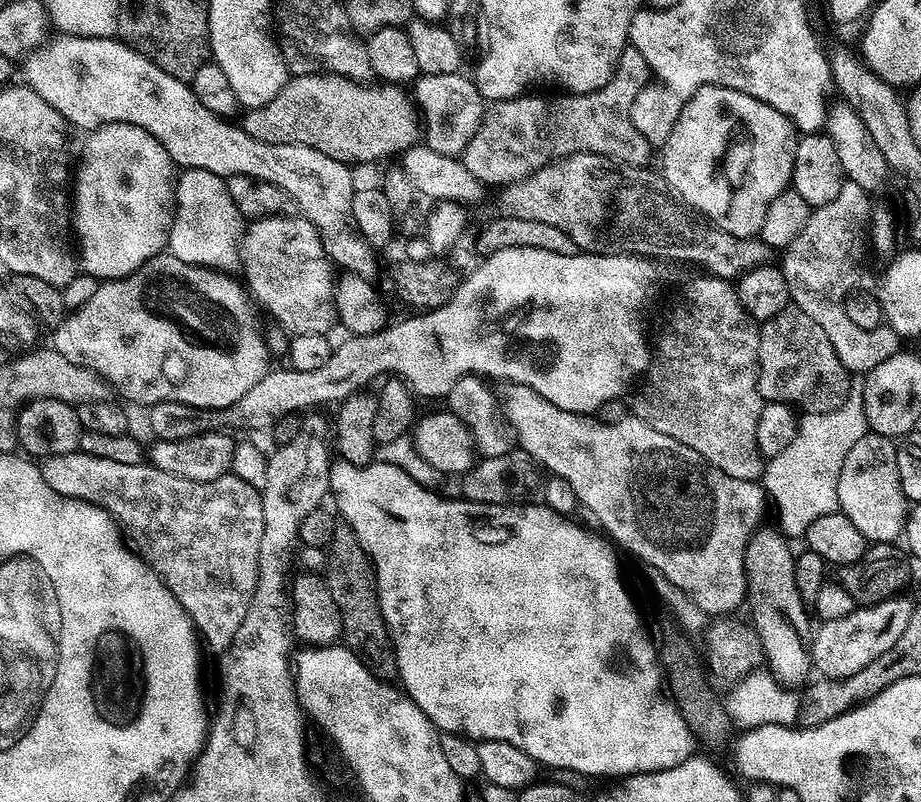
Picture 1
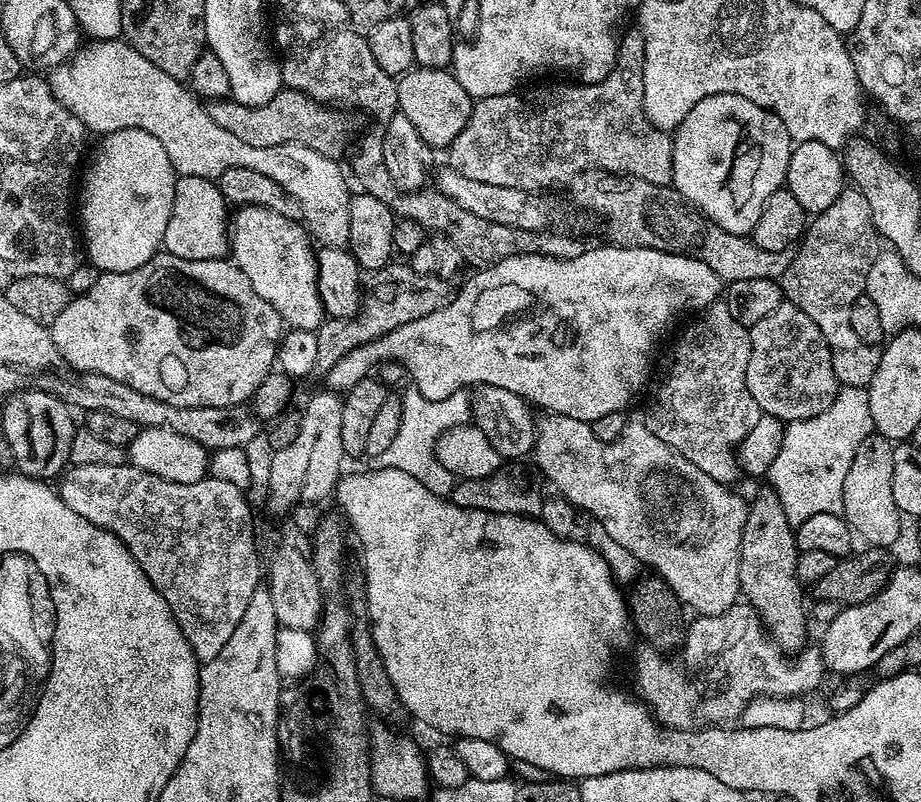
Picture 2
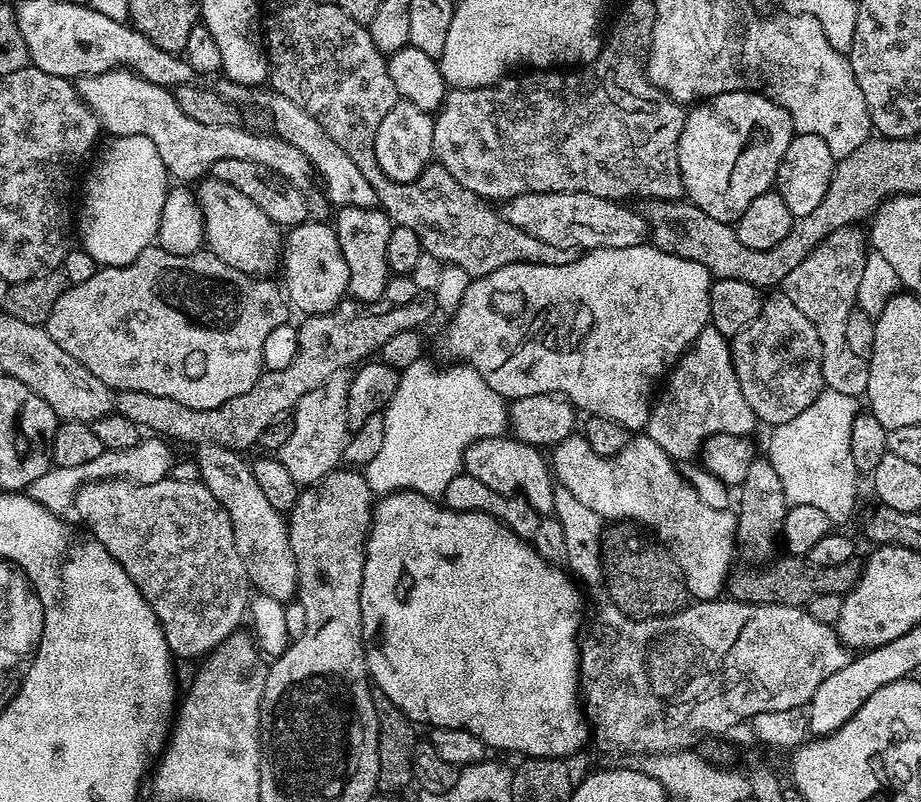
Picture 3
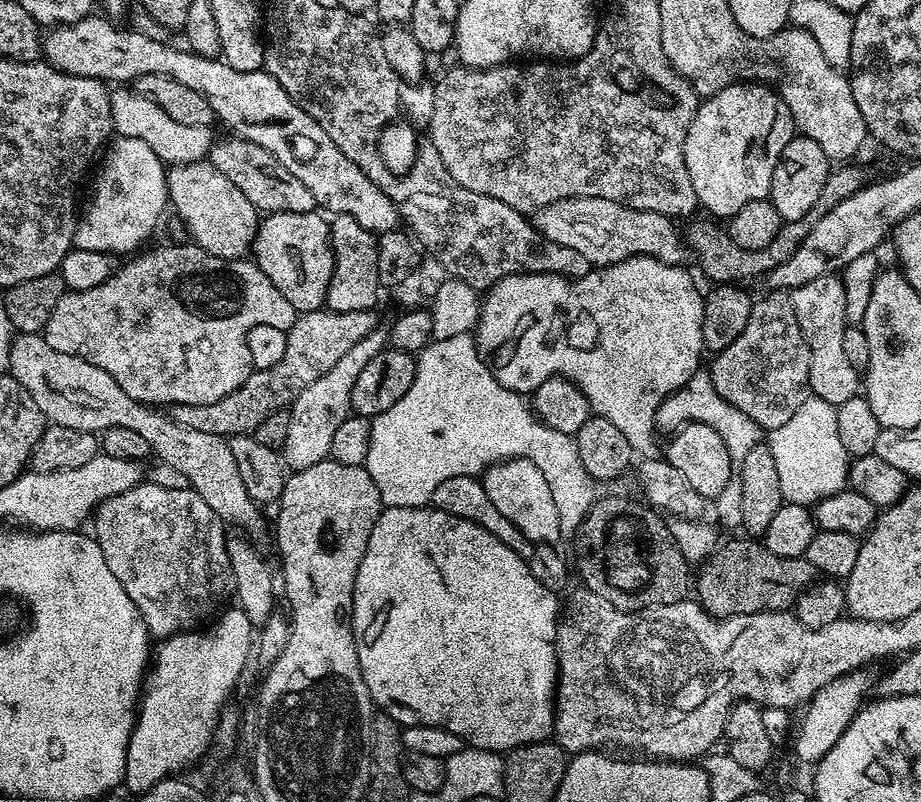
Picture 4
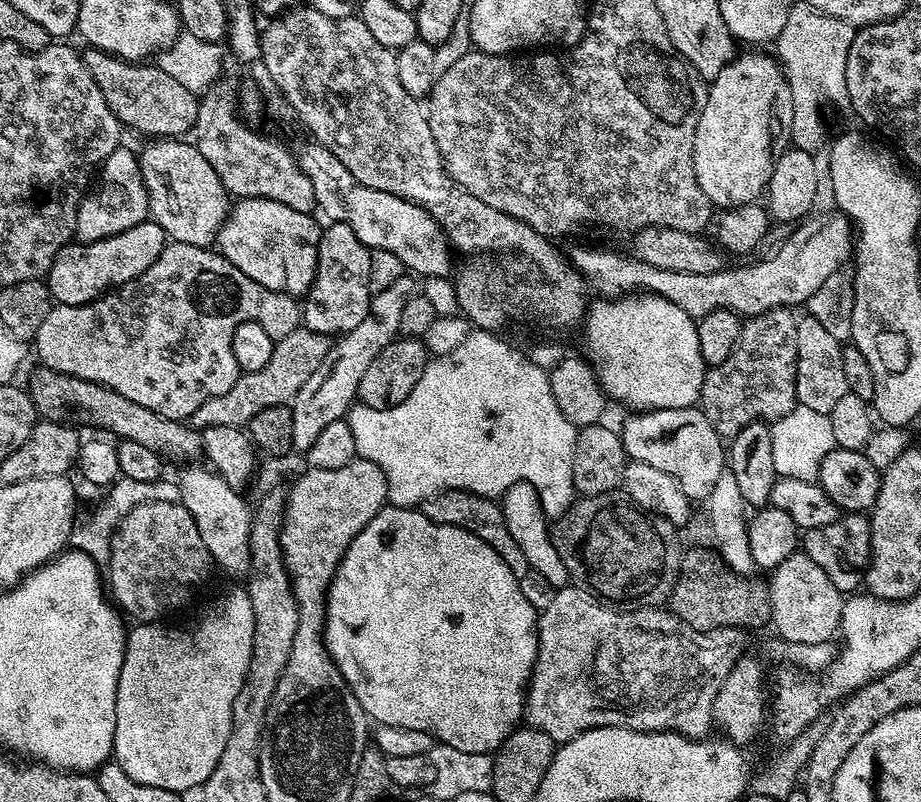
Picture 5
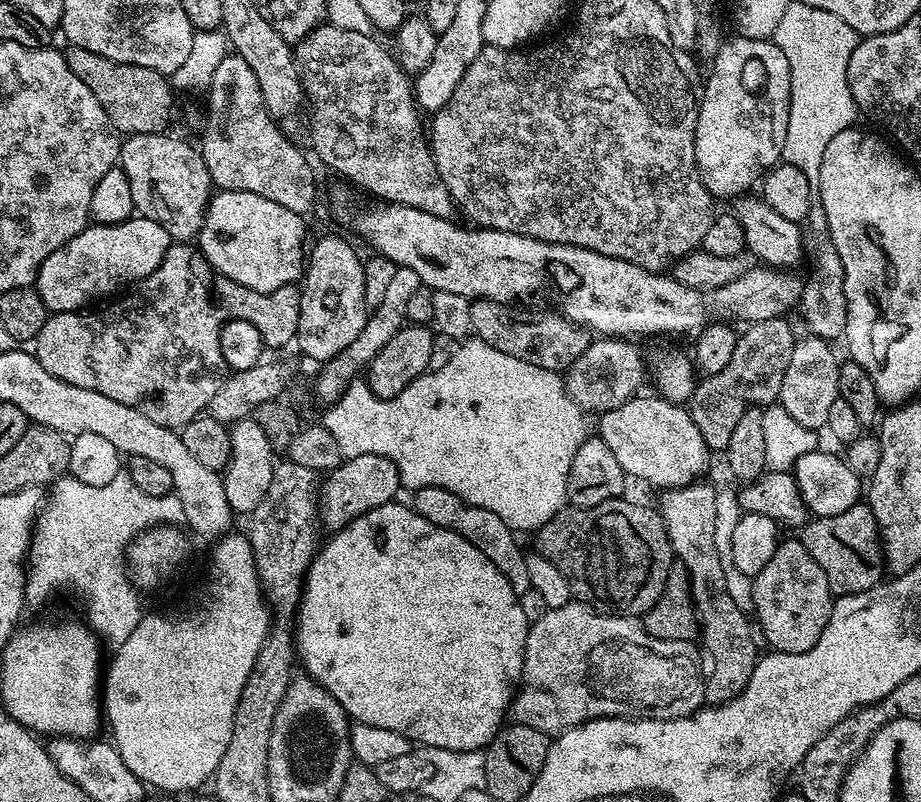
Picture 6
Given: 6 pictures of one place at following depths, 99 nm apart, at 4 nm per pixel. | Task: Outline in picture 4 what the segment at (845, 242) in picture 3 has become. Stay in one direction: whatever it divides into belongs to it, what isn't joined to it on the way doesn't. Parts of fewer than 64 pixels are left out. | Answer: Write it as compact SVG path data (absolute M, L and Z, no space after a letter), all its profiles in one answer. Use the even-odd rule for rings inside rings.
M836 274L819 276L791 289L790 295L798 326L802 326L802 334L810 346L808 386L811 395L835 406L842 402L850 402L850 398L861 395L862 372L861 369L850 366L842 346L842 334L848 324L843 279Z

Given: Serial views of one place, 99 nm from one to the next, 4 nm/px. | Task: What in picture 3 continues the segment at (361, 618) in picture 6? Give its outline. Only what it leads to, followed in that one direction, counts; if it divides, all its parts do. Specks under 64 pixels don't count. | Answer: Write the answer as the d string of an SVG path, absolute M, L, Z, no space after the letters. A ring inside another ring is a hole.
M389 492L381 495L375 501L372 510L372 528L368 531L368 547L364 549L364 577L362 578L362 594L360 595L360 601L362 602L362 634L364 635L364 653L368 663L368 675L378 691L386 694L386 698L390 698L390 702L394 702L394 706L398 706L398 710L405 712L413 725L421 726L420 724L428 724L427 726L432 728L470 730L470 734L482 738L482 742L488 745L489 749L496 751L497 748L500 752L525 752L523 755L528 758L538 756L548 756L552 760L569 758L568 756L574 755L587 740L590 740L590 725L582 707L581 697L578 695L580 686L580 649L578 647L578 637L582 632L579 591L581 592L581 589L578 587L577 581L563 567L550 566L536 552L536 549L533 548L533 545L529 541L524 540L521 536L517 536L506 525L484 512L455 512L444 507L443 503L437 502L433 497L423 496L417 492Z

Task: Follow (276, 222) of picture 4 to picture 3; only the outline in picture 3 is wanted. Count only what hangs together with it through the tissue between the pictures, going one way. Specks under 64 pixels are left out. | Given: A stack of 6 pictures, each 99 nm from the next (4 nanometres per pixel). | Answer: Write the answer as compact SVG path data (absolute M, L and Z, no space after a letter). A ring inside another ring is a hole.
M312 218L303 224L297 224L287 229L282 240L282 288L286 299L293 309L304 312L305 317L317 316L332 312L335 308L345 303L348 296L348 283L350 270L346 270L346 258L342 258L342 246L338 246L336 229L331 223L320 224L319 219Z

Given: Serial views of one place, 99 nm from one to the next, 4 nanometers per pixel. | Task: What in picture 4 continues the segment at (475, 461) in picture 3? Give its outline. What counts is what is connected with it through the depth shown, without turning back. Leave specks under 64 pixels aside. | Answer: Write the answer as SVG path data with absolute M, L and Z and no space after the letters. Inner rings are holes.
M510 459L491 464L484 470L480 481L490 502L509 518L510 522L514 522L523 536L532 543L554 544L561 539L554 494L551 493L545 474L529 459Z

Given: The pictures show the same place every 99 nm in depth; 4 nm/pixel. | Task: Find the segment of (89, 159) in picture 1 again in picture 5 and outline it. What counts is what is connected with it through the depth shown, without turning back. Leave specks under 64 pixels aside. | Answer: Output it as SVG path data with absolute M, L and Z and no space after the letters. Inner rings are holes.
M121 146L114 150L114 154L110 154L110 158L104 160L94 183L84 193L84 199L78 206L74 236L81 244L98 242L102 238L122 234L122 230L130 230L130 226L138 226L149 216L148 195L137 153L132 153L127 146Z

